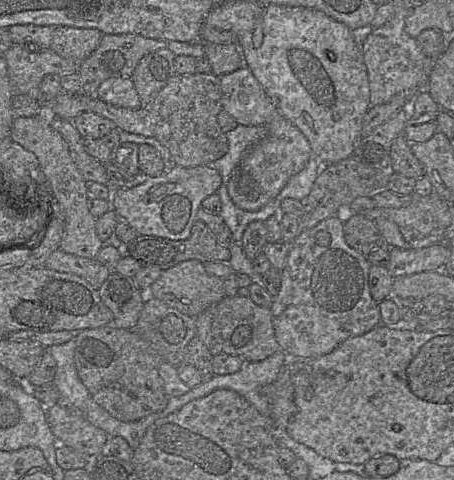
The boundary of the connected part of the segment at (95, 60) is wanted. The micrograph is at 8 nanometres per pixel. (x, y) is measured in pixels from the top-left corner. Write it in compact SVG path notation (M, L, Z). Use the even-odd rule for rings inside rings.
M104 34L98 47L82 62L79 68L82 81L80 93L97 96L97 90L105 80L116 77L131 78L138 63L145 55L167 48L168 42L170 41L145 38L135 34Z

